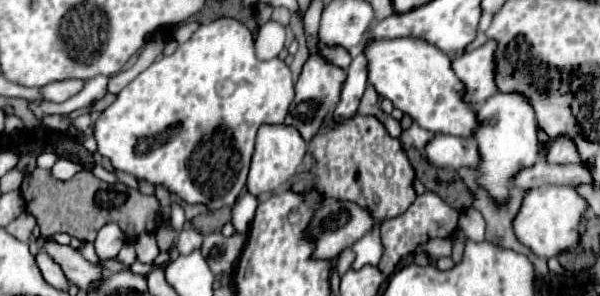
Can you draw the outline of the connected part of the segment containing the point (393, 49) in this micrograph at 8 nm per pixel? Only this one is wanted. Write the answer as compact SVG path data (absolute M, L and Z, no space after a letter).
M398 38L398 40L372 42L366 48L366 56L368 56L368 62L370 62L370 66L368 66L368 82L376 88L376 92L382 98L392 100L392 104L398 110L408 114L422 128L426 128L426 130L430 130L434 134L442 132L442 134L454 134L454 136L462 136L462 138L474 136L474 128L478 128L478 120L474 120L476 108L474 108L474 104L464 100L466 88L456 78L454 70L450 68L450 64L454 62L452 58L456 58L456 56L450 56L450 54L438 50L436 46L426 44L422 40L416 40L416 38Z

